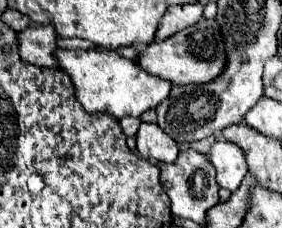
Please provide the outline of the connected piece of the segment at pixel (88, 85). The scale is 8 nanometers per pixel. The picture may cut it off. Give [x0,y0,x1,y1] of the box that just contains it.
[57,49,171,119]

